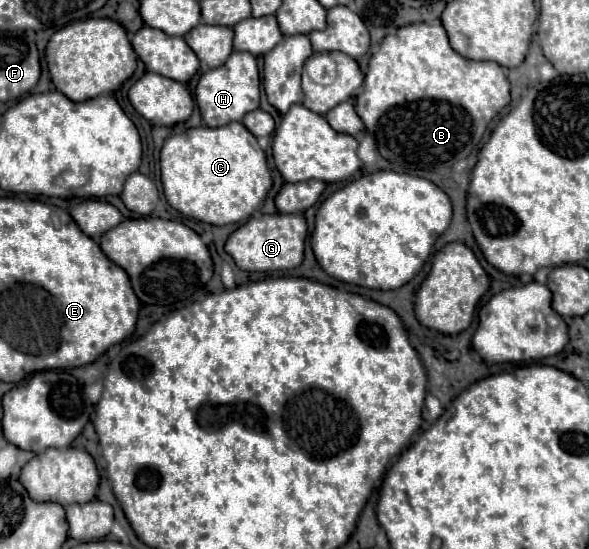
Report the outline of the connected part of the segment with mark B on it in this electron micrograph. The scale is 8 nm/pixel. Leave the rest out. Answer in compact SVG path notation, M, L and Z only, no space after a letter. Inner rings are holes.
M413 23L413 25L405 25L401 29L397 29L393 35L385 37L385 41L381 41L379 45L379 51L369 59L369 71L365 75L365 81L363 81L363 93L357 95L357 115L361 117L361 121L365 123L365 129L367 133L371 133L377 141L377 149L379 153L395 163L395 165L401 165L401 167L407 167L407 169L415 169L415 171L439 171L439 169L449 169L453 167L457 161L465 159L473 149L475 145L481 141L489 121L509 103L509 81L501 69L501 65L497 65L495 61L471 61L471 59L465 59L463 55L459 55L451 45L449 45L449 39L447 39L447 33L443 29L443 25L427 25L427 23Z

